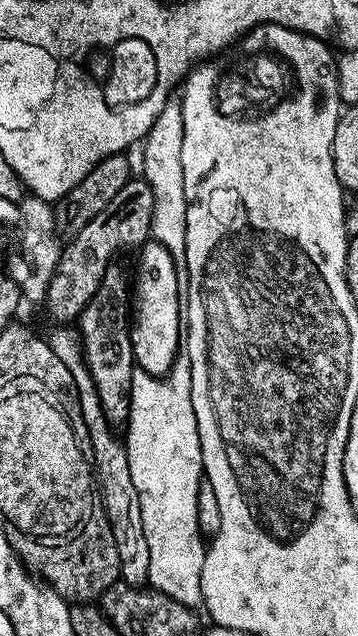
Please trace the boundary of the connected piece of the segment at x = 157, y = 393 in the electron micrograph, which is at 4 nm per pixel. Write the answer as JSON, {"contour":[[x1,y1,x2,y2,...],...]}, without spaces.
{"contour":[[177,356,172,370,163,377,150,375,139,367,133,368,127,429,124,449,130,459,130,479,134,479,134,488,138,490,138,507,142,507,142,535,146,535,150,550,148,585,169,599,178,599,178,603,199,610,204,604,202,563,206,552,206,538,198,527,198,491,204,477,204,464,198,423,194,419,190,363,187,356]]}

